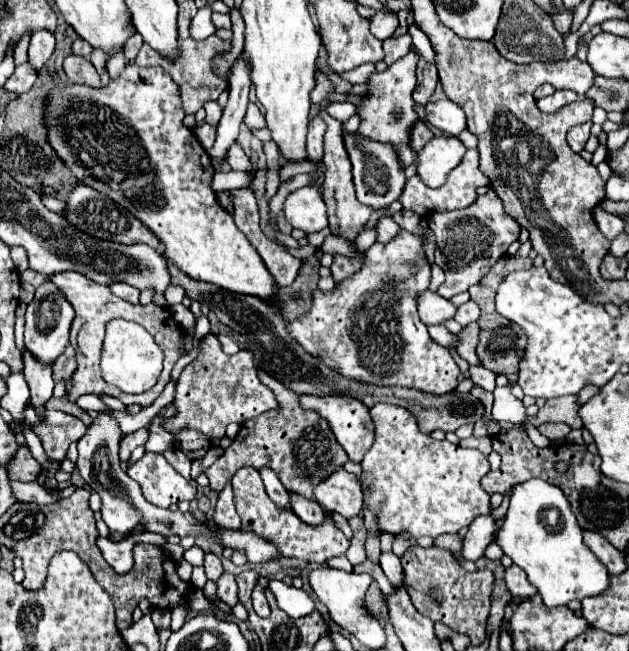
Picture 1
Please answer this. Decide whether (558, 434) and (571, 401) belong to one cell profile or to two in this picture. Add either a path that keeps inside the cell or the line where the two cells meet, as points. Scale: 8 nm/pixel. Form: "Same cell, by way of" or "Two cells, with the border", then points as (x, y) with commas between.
Two cells, with the border (538, 428), (539, 426), (542, 426), (546, 423), (563, 423), (567, 424), (567, 426), (570, 426), (572, 429)

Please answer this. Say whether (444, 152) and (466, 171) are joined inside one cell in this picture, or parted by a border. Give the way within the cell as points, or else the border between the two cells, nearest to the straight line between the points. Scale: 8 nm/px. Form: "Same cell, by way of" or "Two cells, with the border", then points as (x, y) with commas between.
Two cells, with the border (417, 174), (427, 186), (438, 188), (446, 182), (448, 173), (461, 163), (468, 149)

